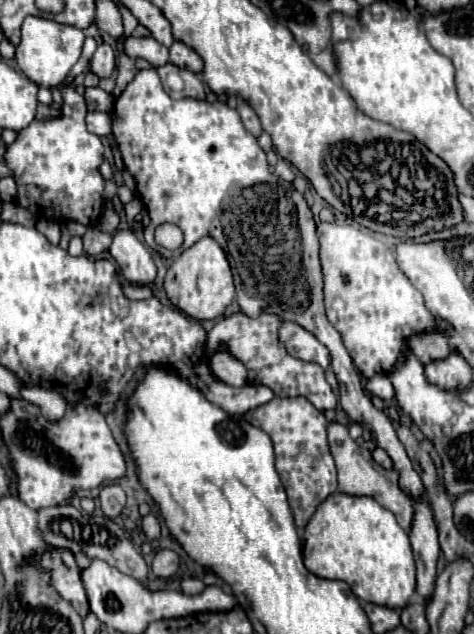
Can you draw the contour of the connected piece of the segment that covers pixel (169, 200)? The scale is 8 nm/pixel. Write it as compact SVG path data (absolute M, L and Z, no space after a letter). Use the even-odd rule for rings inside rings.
M150 68L150 70L140 70L136 76L134 76L134 80L124 88L124 92L118 96L118 100L114 102L114 110L112 110L112 134L114 134L114 138L116 138L116 142L118 142L118 148L122 148L122 160L124 160L124 166L126 166L126 170L134 176L134 180L136 180L136 188L138 188L138 194L140 194L140 198L142 198L142 202L144 202L144 206L148 208L148 214L150 214L150 224L146 226L146 230L144 230L144 238L146 238L146 244L150 246L150 248L154 248L156 252L160 252L162 256L172 256L172 254L178 254L178 252L182 252L182 250L186 250L186 248L190 248L196 240L200 240L203 236L212 236L212 238L216 238L220 244L222 244L222 248L224 248L224 252L226 252L226 256L230 258L230 262L232 262L232 268L236 270L236 274L238 276L234 276L234 286L236 286L236 302L240 304L240 310L242 312L246 312L248 316L258 316L262 310L268 310L268 312L280 312L280 316L284 316L284 320L292 320L292 322L298 322L300 326L304 326L308 332L312 332L328 350L330 350L330 356L332 356L332 370L334 370L334 374L336 374L336 378L338 378L338 382L340 382L340 404L342 404L342 408L348 412L348 416L354 420L354 422L358 422L358 424L362 424L364 428L368 428L370 432L372 432L372 440L376 442L376 446L378 448L382 448L382 450L386 450L388 452L388 456L394 460L394 468L400 472L400 480L402 480L402 486L418 500L418 512L414 512L414 528L410 530L410 542L412 542L412 550L414 550L414 558L416 558L416 568L418 568L418 586L416 586L416 592L428 602L430 600L430 596L432 596L432 592L434 592L434 582L436 582L436 566L438 566L438 556L440 556L440 546L438 546L438 532L436 532L436 526L434 526L434 520L432 520L432 510L430 510L430 506L426 504L426 500L422 500L422 492L424 492L424 488L422 488L422 482L420 482L420 476L414 472L414 468L412 468L412 464L410 464L410 458L406 456L406 450L402 448L402 444L400 444L400 440L396 438L396 432L394 432L394 426L392 426L392 422L390 422L390 418L382 412L382 410L378 410L378 408L374 408L374 404L372 404L372 400L364 394L364 388L362 388L362 382L360 382L360 374L358 374L358 370L354 368L354 364L352 364L352 358L350 358L350 354L346 352L346 348L344 348L344 344L342 344L342 338L340 338L340 334L334 330L334 326L328 322L328 318L326 318L326 314L324 314L324 298L322 298L322 272L320 272L320 260L318 260L318 238L316 238L316 224L314 224L314 218L312 218L312 210L308 208L308 204L306 204L306 200L304 200L304 196L300 194L300 192L296 192L294 190L294 186L290 184L290 182L286 182L286 180L282 180L282 178L274 178L274 174L270 172L270 168L268 168L268 162L266 162L266 154L264 154L264 150L258 146L258 140L254 138L254 136L250 136L250 132L246 132L246 128L242 128L242 122L240 122L240 116L236 114L236 110L232 110L232 108L228 108L224 102L206 102L206 100L196 100L196 98L184 98L184 100L172 100L166 92L164 92L164 88L162 88L162 82L160 82L160 78L158 78L158 74L156 74L156 70L154 68ZM164 222L172 222L172 224L176 224L180 230L182 230L182 234L184 234L184 244L182 244L182 248L178 250L178 252L168 252L168 250L164 250L162 246L158 246L156 244L156 240L154 240L154 228L158 226L158 224L164 224ZM214 224L218 224L220 228L218 230L214 230Z

